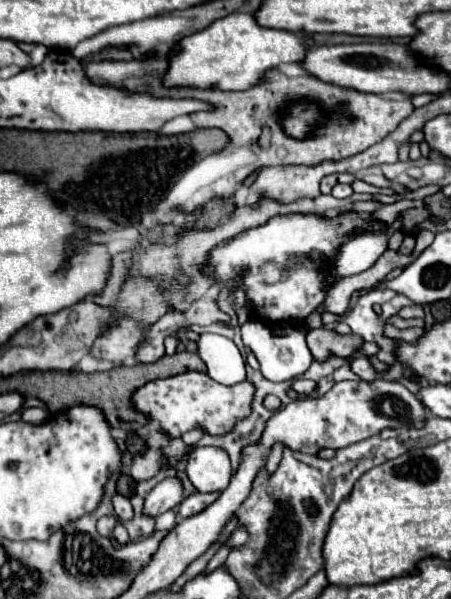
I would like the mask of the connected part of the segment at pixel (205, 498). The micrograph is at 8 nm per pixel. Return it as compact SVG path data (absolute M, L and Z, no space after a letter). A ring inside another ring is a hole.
M194 493L190 497L186 497L182 503L180 503L180 517L190 517L190 515L196 515L200 511L204 511L210 503L214 503L218 499L218 493Z

